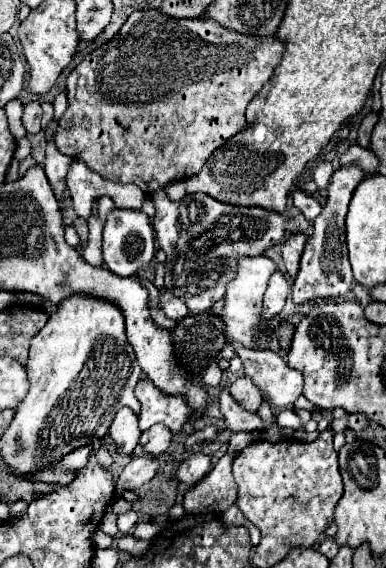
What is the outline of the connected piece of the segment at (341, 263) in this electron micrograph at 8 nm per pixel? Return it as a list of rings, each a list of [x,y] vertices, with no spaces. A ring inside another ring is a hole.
[[[345,164],[339,166],[333,176],[331,184],[327,188],[327,204],[323,206],[321,214],[315,218],[313,234],[307,240],[305,252],[301,256],[301,268],[293,284],[293,302],[303,304],[309,300],[317,298],[337,298],[343,296],[351,284],[353,284],[353,274],[351,274],[351,264],[347,258],[347,244],[345,244],[345,216],[349,210],[349,200],[357,188],[357,184],[367,178],[369,172],[365,172],[359,164]]]

